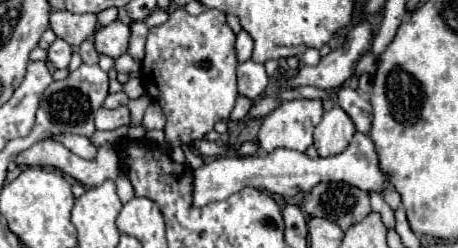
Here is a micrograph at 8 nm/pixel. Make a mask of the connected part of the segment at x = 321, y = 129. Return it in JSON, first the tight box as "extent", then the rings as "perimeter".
{"extent":[313,106,357,156],"perimeter":[[[333,106],[331,110],[327,110],[321,122],[315,126],[313,134],[319,156],[333,156],[343,152],[355,132],[357,128],[355,124],[351,124],[351,118],[347,116],[347,112],[343,112],[343,108]]]}

